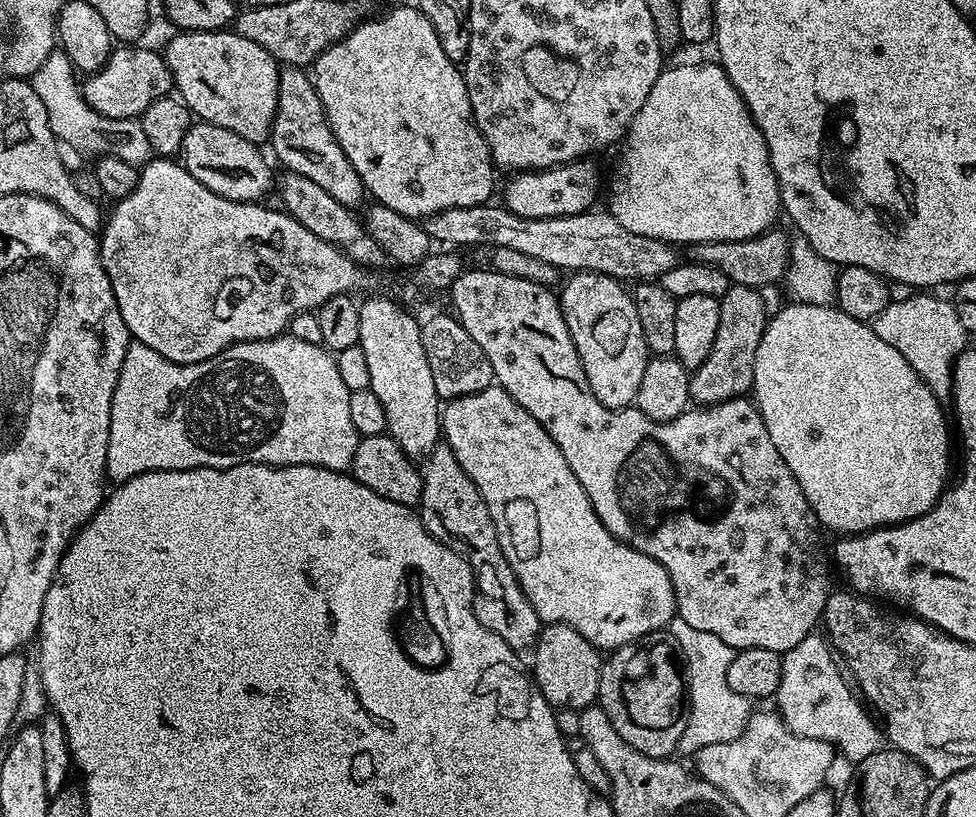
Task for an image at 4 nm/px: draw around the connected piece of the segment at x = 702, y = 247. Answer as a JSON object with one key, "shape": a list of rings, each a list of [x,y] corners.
{"shape":[[[773,226],[768,231],[754,238],[745,240],[723,240],[722,242],[702,242],[687,245],[687,259],[694,264],[714,266],[726,274],[732,284],[750,286],[764,290],[767,284],[779,285],[784,279],[784,271],[788,268],[789,233],[784,233],[780,226]]]}

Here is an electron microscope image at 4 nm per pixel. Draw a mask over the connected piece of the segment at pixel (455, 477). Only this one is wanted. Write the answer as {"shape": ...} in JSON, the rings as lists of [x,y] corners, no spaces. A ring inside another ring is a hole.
{"shape":[[[443,442],[436,444],[423,461],[422,475],[424,485],[418,505],[419,518],[439,544],[453,548],[472,568],[478,593],[475,605],[478,622],[482,622],[486,630],[494,630],[494,634],[498,634],[498,638],[505,640],[511,648],[531,649],[540,636],[542,621],[534,606],[530,606],[510,562],[506,562],[506,554],[502,554],[496,527],[482,494],[478,494],[478,486],[474,486],[470,474],[462,470],[458,458],[454,458],[454,450]]]}

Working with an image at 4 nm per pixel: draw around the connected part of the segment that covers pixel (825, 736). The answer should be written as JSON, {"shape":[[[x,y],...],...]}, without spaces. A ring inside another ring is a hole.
{"shape":[[[820,634],[802,638],[798,646],[783,653],[782,682],[778,682],[774,708],[794,734],[802,738],[818,738],[831,744],[843,759],[845,756],[851,762],[859,762],[880,751],[882,732],[868,717],[865,705],[857,698],[853,685],[846,679],[838,660],[836,665],[835,659],[829,641]]]}

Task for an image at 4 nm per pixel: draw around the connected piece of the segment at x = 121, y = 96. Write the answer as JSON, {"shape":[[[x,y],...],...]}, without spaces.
{"shape":[[[140,46],[113,47],[106,66],[91,73],[90,78],[83,81],[84,101],[106,118],[138,118],[144,113],[146,106],[150,106],[150,102],[161,100],[173,91],[172,75],[163,55],[159,51],[151,52],[148,48],[136,47]]]}

